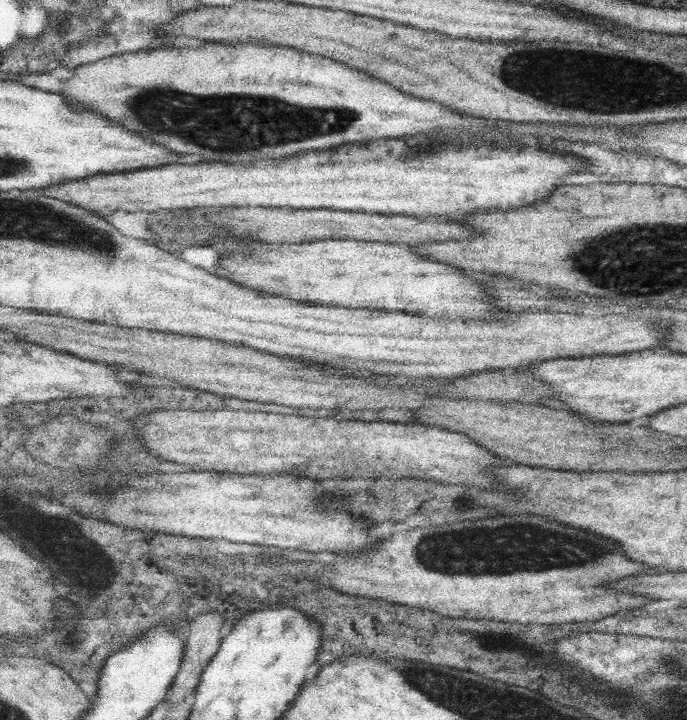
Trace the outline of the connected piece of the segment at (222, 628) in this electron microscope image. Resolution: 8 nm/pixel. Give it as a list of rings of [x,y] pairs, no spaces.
[[[202,613],[198,614],[190,622],[189,636],[186,639],[185,658],[181,670],[175,680],[173,681],[170,691],[167,693],[166,702],[171,704],[179,704],[185,702],[186,698],[201,684],[200,680],[206,666],[211,663],[219,649],[221,648],[223,637],[228,629],[226,620],[222,614],[217,613]]]

